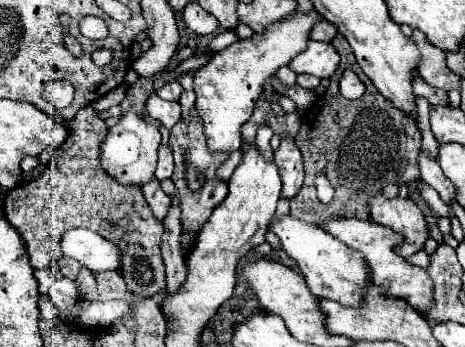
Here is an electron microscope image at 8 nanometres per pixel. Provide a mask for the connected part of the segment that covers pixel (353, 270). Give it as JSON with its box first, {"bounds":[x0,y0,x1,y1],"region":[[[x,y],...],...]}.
{"bounds":[268,215,370,305],"region":[[[290,215],[282,217],[280,221],[272,219],[268,229],[278,235],[282,249],[298,263],[308,289],[316,297],[328,297],[342,305],[358,305],[362,301],[366,283],[370,281],[370,273],[362,261],[362,255],[358,255],[354,249],[320,229],[318,225],[308,225],[306,221],[298,221]]]}

